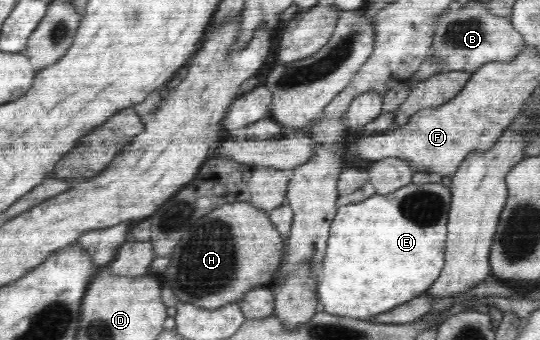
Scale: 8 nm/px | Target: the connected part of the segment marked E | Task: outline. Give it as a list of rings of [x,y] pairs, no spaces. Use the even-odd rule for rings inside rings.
[[[447,181],[442,183],[425,183],[425,184],[408,184],[403,188],[395,190],[391,194],[376,195],[367,198],[362,202],[349,204],[348,206],[339,207],[330,226],[330,233],[326,242],[325,256],[322,264],[317,270],[318,277],[318,302],[319,307],[323,308],[326,313],[335,317],[349,317],[354,320],[367,321],[369,317],[375,317],[381,313],[387,313],[400,304],[411,300],[413,297],[425,294],[433,283],[440,277],[444,267],[444,254],[446,249],[447,238],[447,221],[452,202],[452,192],[447,185]]]

